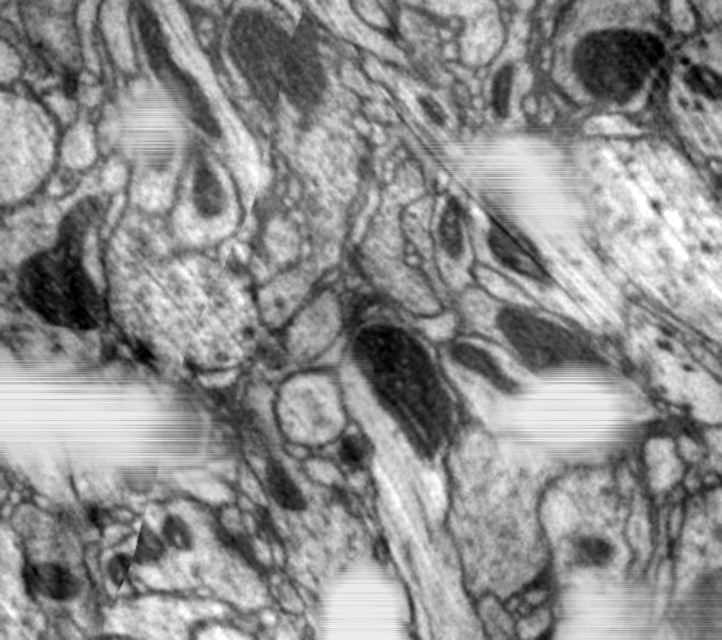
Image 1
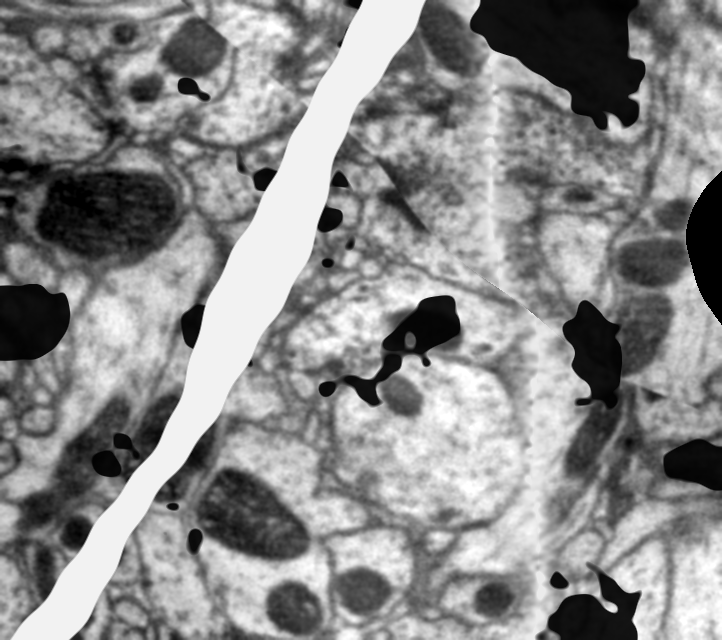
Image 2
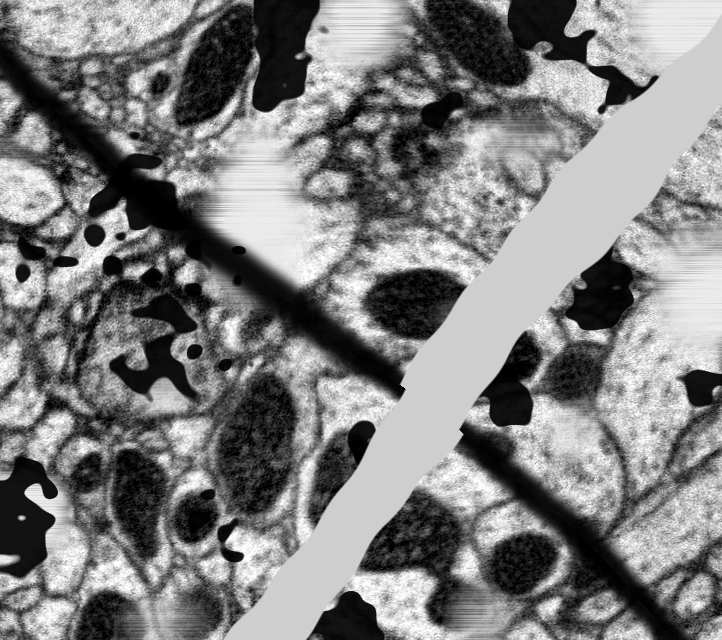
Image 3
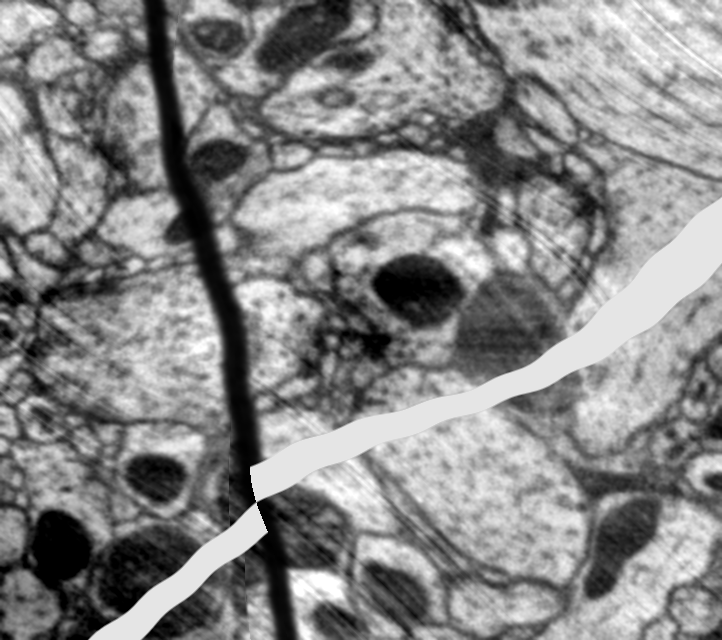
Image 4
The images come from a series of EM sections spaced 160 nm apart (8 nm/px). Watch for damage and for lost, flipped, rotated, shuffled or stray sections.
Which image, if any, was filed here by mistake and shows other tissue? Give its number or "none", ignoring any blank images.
1

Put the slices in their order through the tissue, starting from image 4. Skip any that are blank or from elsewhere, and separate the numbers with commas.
4, 3, 2

